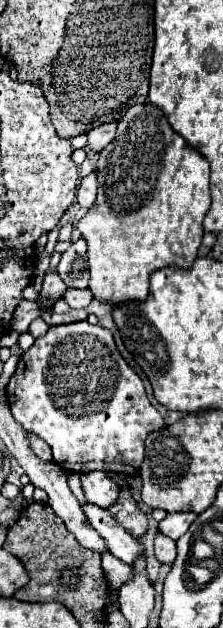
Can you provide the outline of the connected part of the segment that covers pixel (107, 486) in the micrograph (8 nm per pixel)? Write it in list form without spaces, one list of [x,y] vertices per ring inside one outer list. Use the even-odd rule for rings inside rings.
[[[99,470],[85,472],[85,474],[81,474],[81,484],[83,484],[87,502],[91,502],[91,504],[107,508],[109,504],[113,504],[113,500],[117,500],[119,488],[105,472],[99,472]]]

